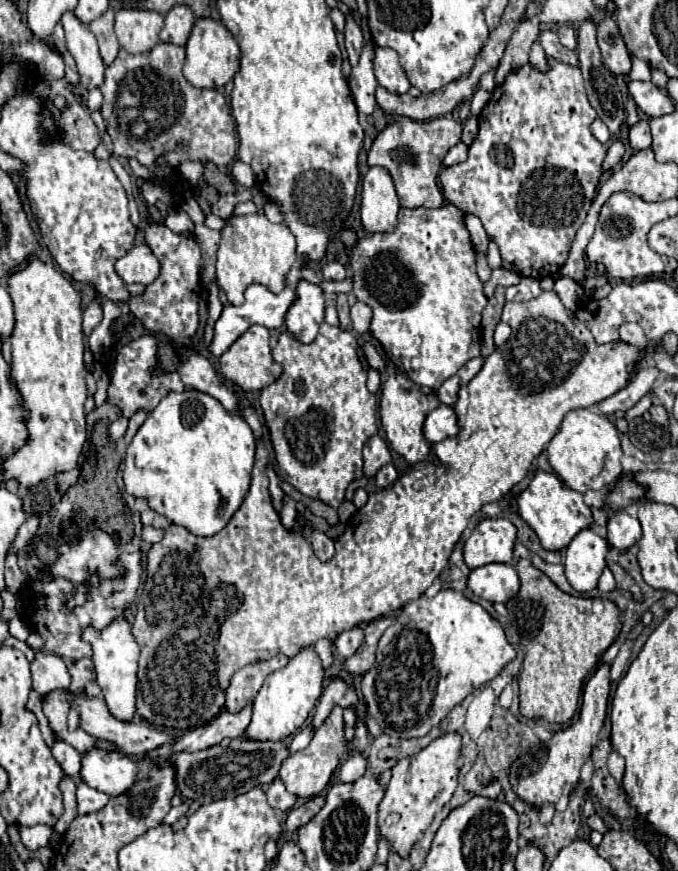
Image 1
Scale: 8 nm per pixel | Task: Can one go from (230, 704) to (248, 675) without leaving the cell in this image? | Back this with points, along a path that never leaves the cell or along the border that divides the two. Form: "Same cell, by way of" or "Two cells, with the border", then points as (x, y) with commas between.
Same cell, by way of (230, 701)

